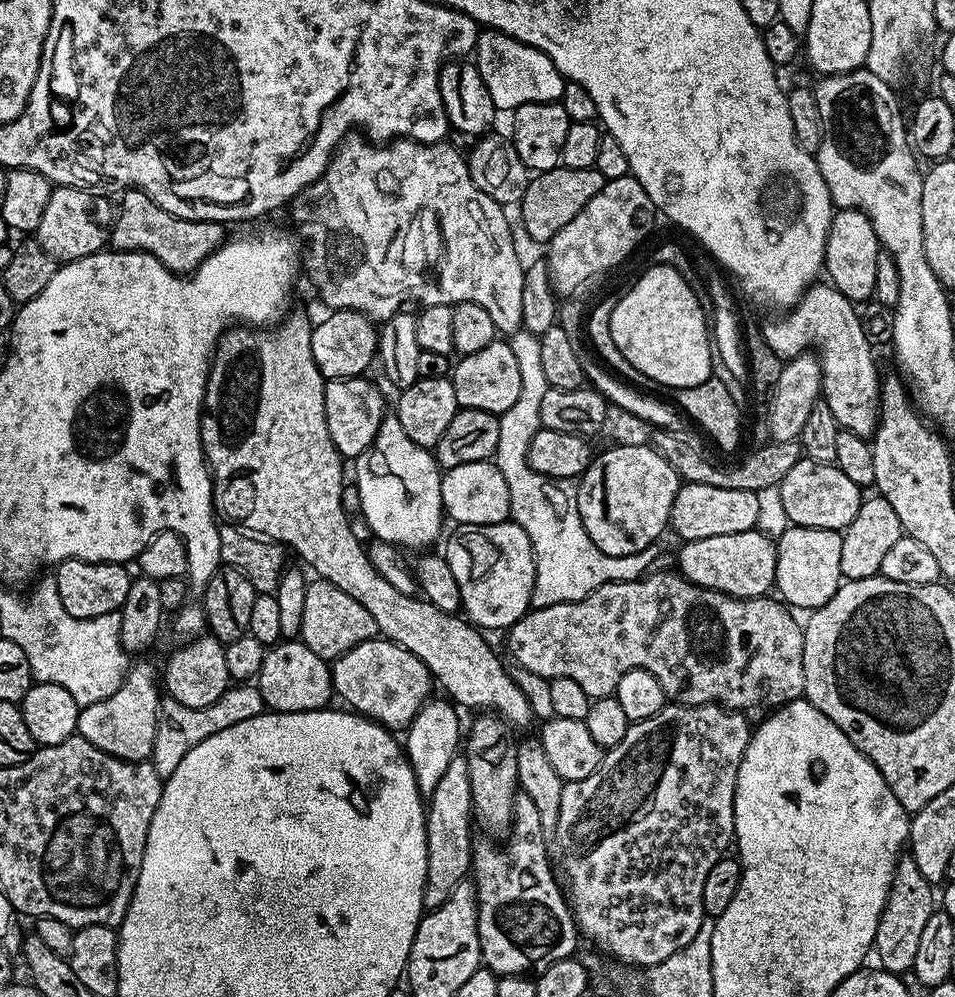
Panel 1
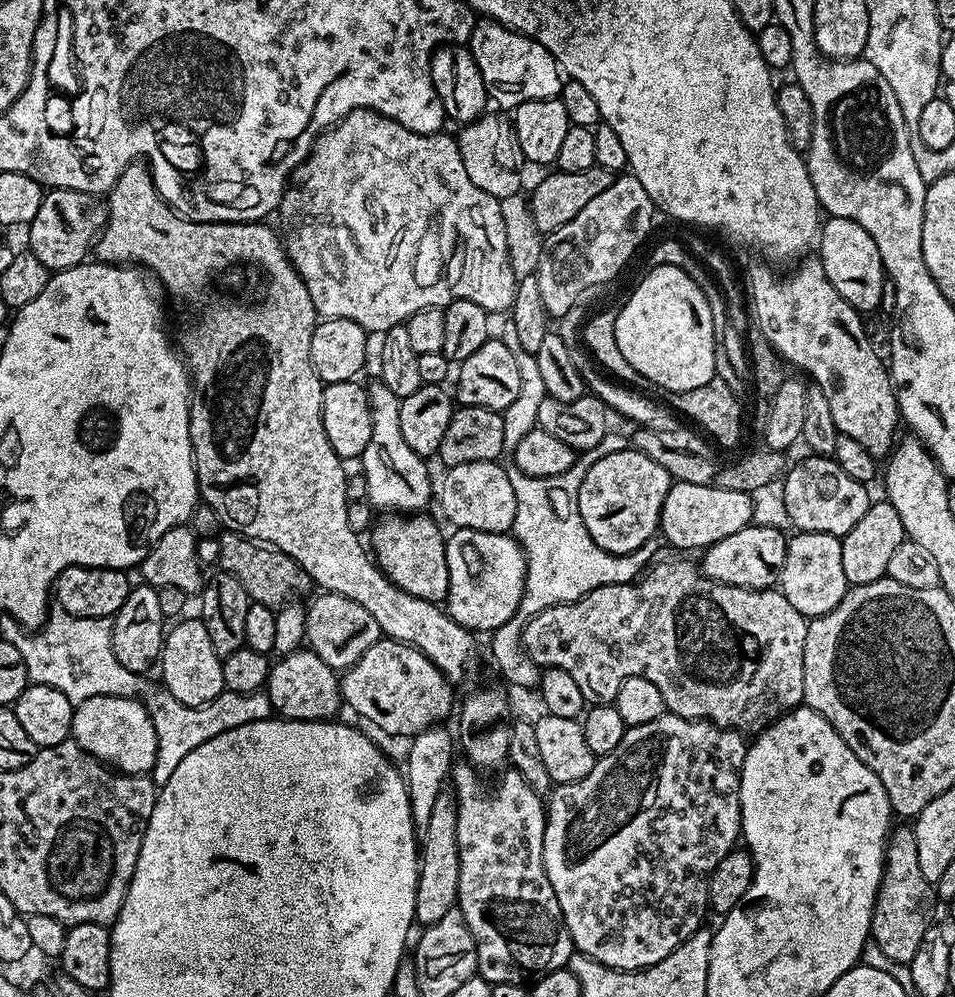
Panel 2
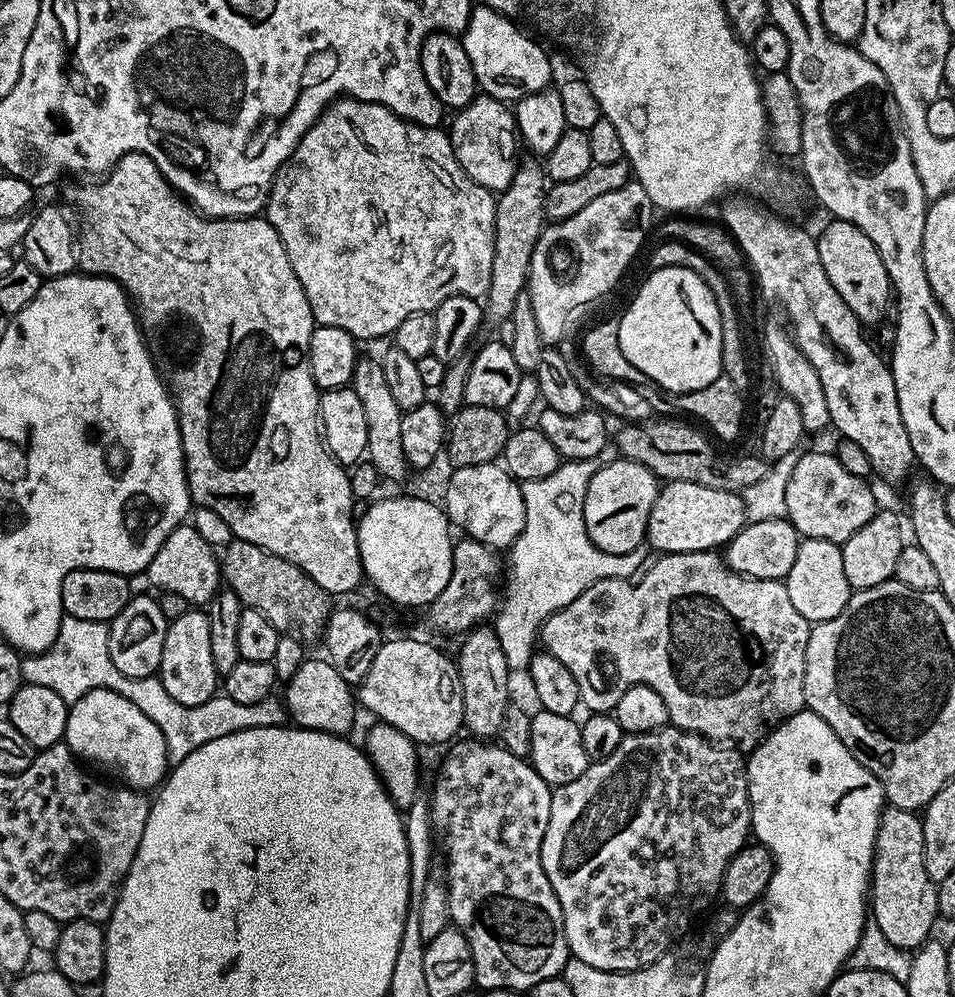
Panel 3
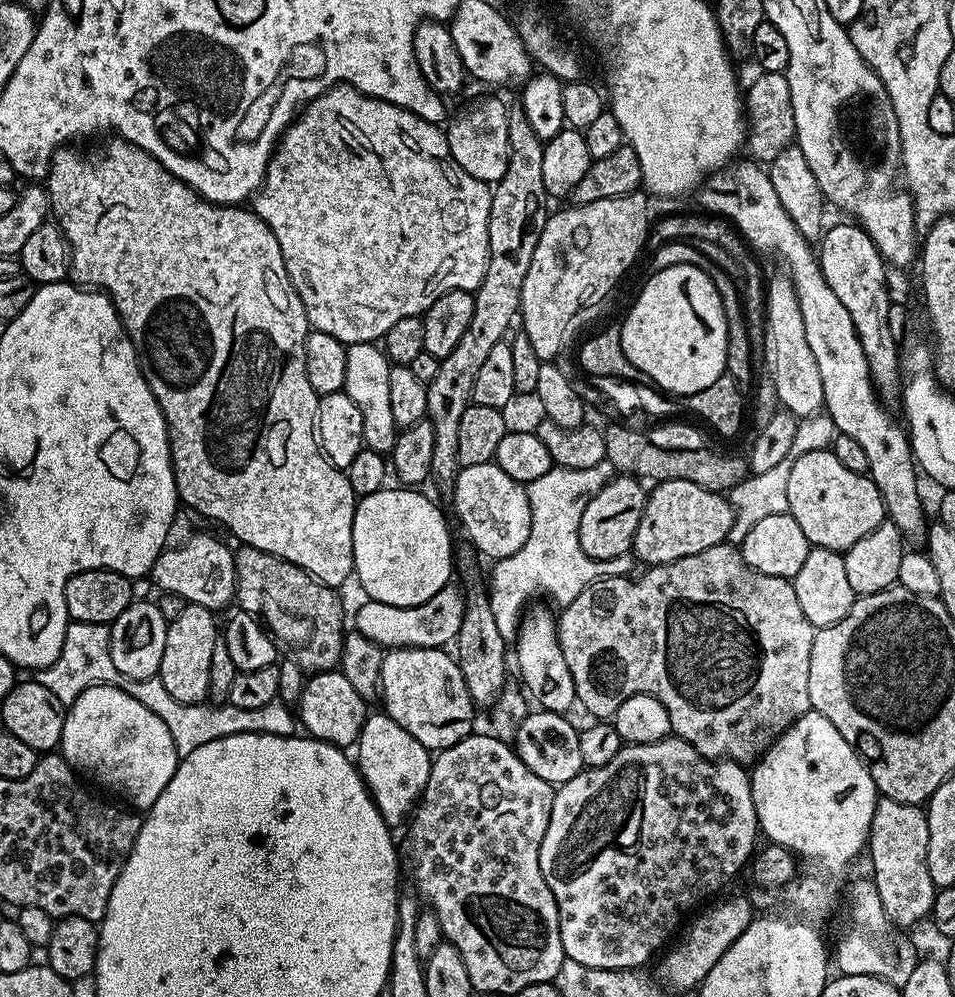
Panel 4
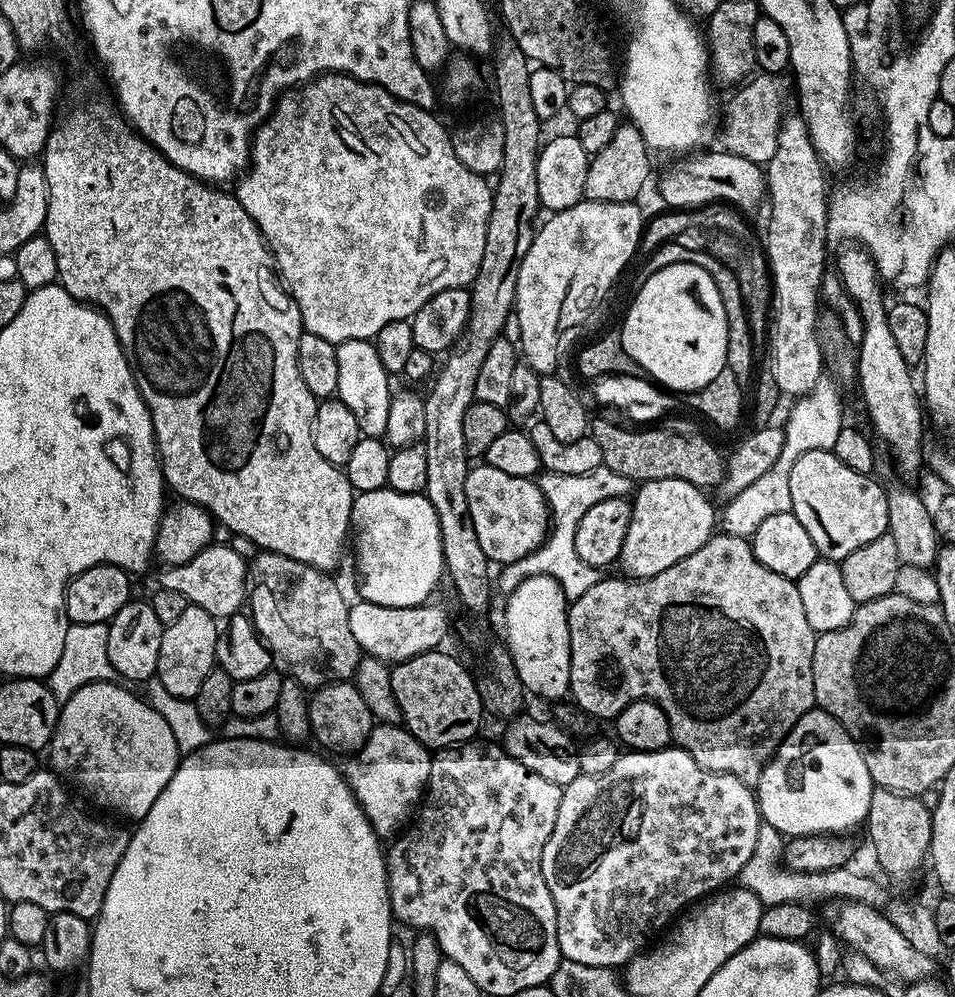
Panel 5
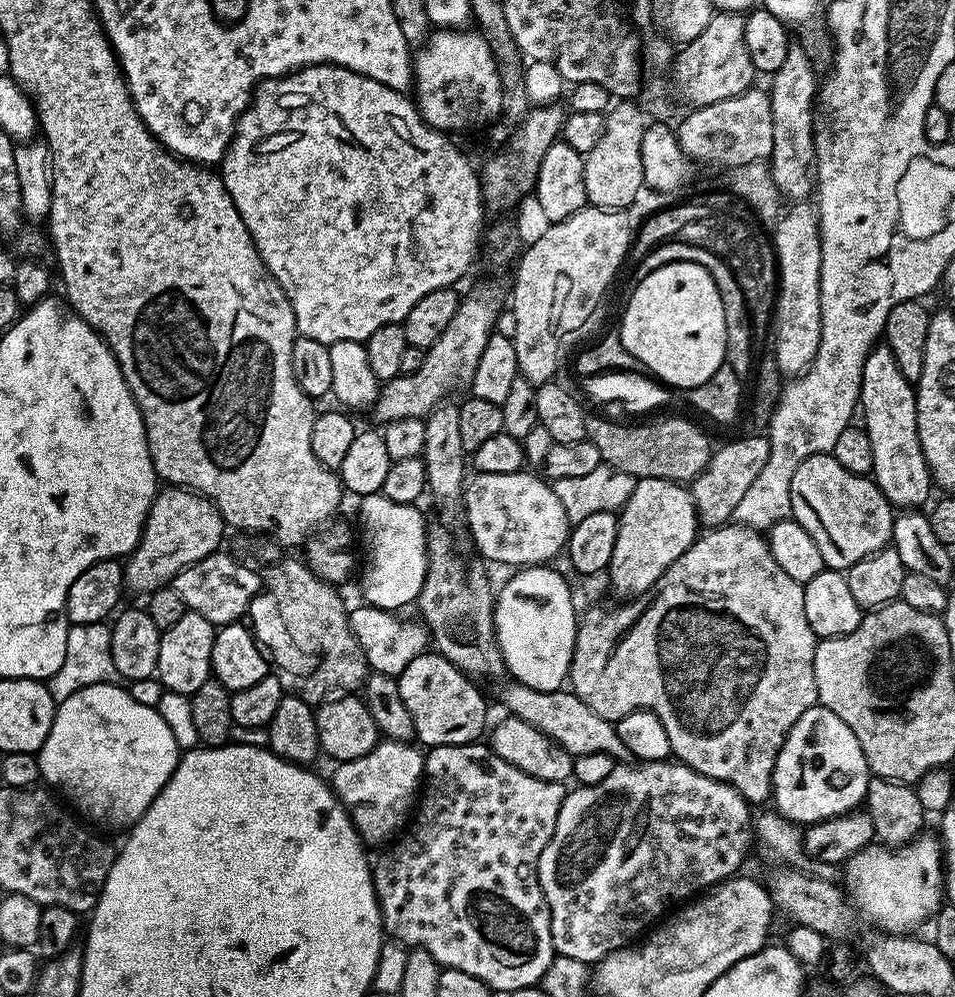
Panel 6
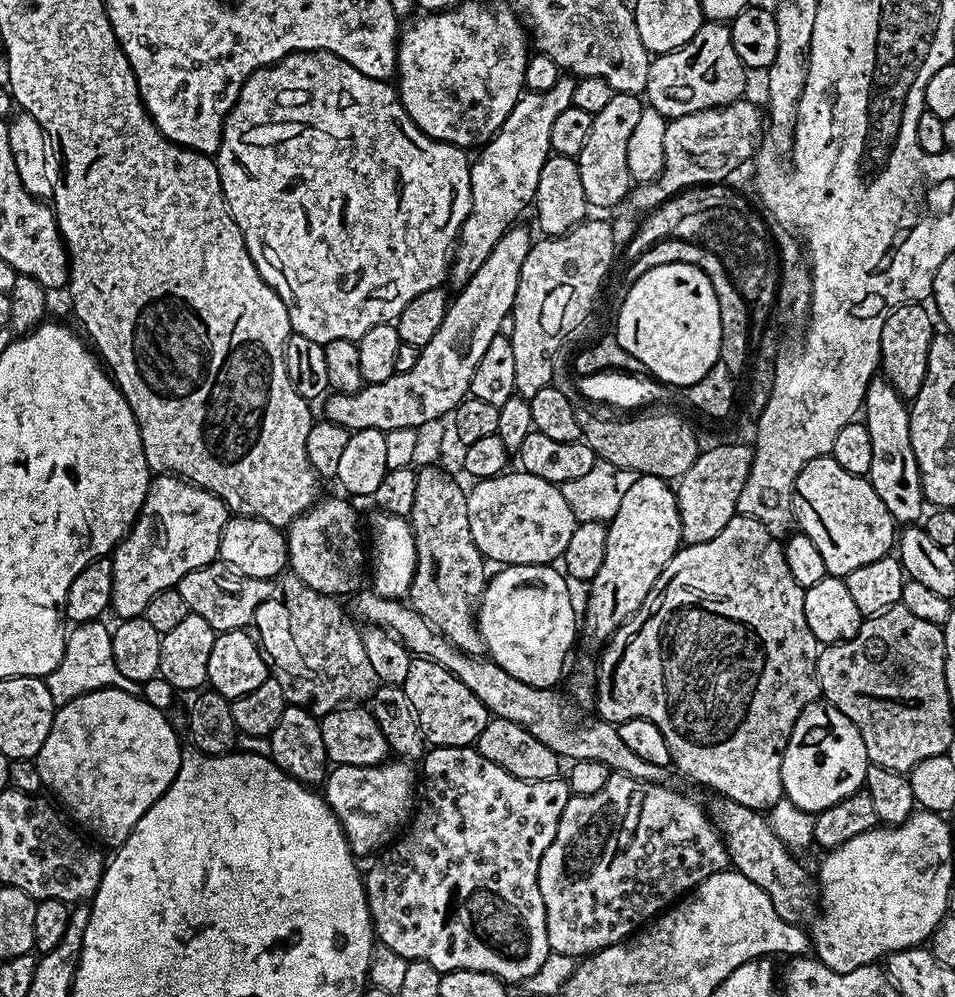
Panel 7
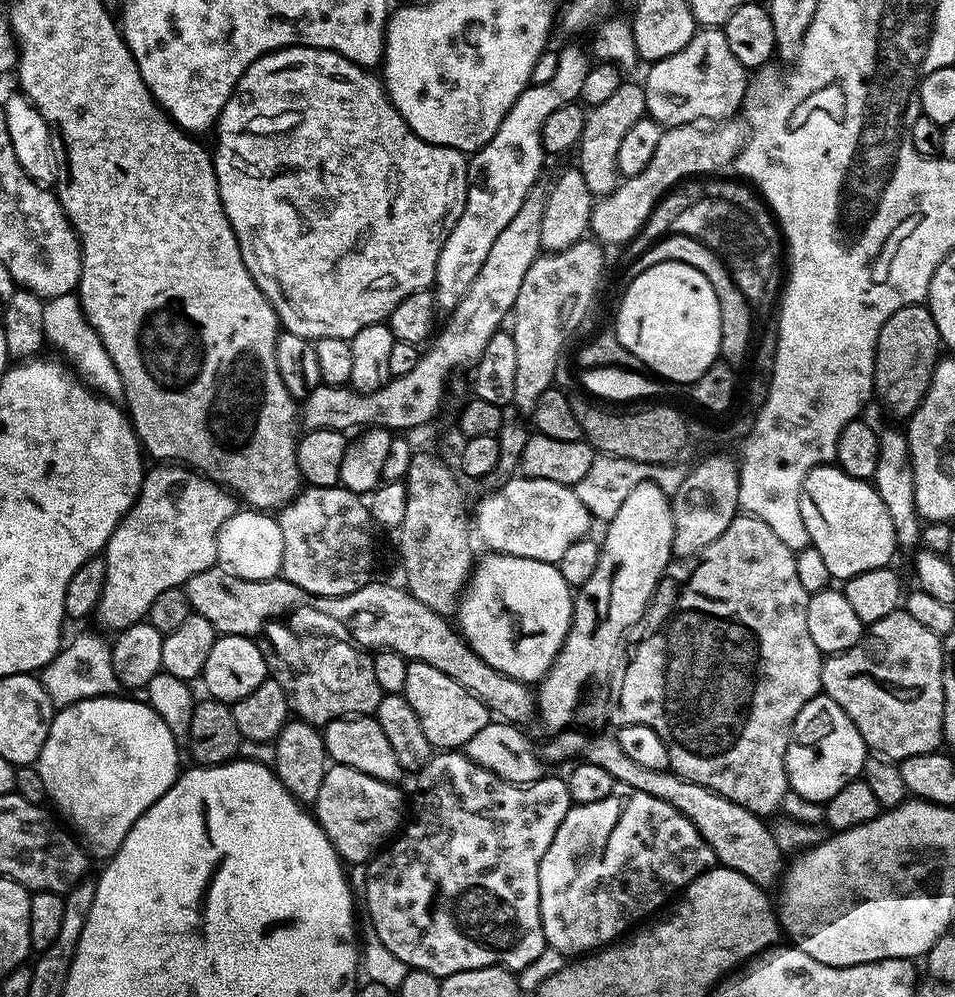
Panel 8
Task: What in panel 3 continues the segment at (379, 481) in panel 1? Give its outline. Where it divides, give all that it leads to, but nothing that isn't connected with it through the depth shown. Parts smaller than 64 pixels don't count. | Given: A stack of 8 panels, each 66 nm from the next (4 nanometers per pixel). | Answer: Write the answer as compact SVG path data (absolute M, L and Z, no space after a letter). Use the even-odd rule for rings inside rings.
M357 359L350 387L358 394L358 399L362 402L362 410L366 410L367 459L372 462L385 481L386 479L400 480L404 475L409 475L410 469L402 454L402 413L398 402L394 402L390 389L386 387L386 374L382 374L379 359Z

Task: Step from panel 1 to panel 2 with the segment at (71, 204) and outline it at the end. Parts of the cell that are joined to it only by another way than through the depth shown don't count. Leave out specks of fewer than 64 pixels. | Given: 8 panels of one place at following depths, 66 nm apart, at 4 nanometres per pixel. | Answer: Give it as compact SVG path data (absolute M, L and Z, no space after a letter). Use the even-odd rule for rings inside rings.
M69 188L45 191L42 206L38 206L38 214L34 214L26 226L27 251L32 252L34 258L38 258L38 262L48 268L49 273L73 268L89 259L90 249L107 222L108 210L99 195Z

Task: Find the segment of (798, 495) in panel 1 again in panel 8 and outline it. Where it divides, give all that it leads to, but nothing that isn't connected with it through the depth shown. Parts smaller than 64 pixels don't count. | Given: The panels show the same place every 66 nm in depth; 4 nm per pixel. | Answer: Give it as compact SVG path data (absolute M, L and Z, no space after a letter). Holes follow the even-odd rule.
M835 463L819 464L806 474L800 487L800 513L811 547L822 554L833 581L843 582L854 574L866 574L866 570L887 568L893 563L892 555L897 555L894 526L882 498L869 481L846 474Z

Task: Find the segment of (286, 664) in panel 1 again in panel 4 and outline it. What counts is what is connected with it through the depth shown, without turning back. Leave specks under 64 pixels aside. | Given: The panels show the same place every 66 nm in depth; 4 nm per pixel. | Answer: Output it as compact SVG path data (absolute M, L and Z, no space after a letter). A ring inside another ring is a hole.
M339 670L317 672L305 679L298 703L298 720L311 739L321 740L336 748L351 749L362 734L364 720L369 713L369 705Z

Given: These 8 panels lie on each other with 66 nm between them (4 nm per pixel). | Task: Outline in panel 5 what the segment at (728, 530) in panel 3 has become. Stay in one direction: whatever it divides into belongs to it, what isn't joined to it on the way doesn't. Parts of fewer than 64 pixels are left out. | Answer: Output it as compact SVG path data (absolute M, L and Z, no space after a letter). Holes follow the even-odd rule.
M682 478L646 480L631 497L632 517L626 526L626 542L618 561L629 577L645 580L662 570L670 570L674 562L682 562L694 550L702 550L717 531L718 508L707 500L705 489L694 486ZM717 520L717 524L716 524Z

